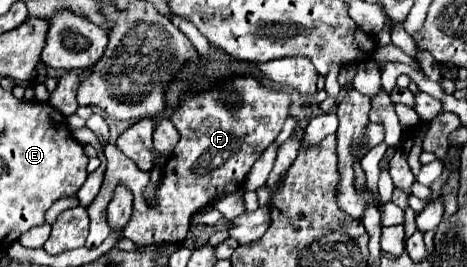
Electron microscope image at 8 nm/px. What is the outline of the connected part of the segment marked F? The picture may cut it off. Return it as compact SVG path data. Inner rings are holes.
M250 75L226 79L222 87L214 87L208 93L184 99L178 113L170 117L178 129L180 141L174 149L174 155L164 165L162 179L154 185L154 205L148 205L144 197L144 191L150 185L150 173L140 171L116 145L108 143L104 147L104 155L108 159L104 183L87 208L90 224L86 247L98 247L108 237L106 205L110 203L110 197L118 185L126 185L134 195L134 213L124 227L124 235L128 239L132 239L136 245L184 241L190 219L200 209L214 203L222 193L234 193L244 185L250 167L282 131L290 103L292 99L288 93L270 91Z

